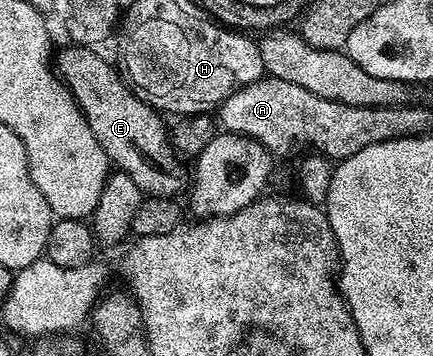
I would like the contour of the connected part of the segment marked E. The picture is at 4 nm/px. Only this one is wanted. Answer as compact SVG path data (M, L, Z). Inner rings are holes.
M70 43L67 49L57 50L56 72L66 84L66 90L74 96L74 101L80 107L88 127L92 127L92 135L96 135L96 143L104 147L106 156L121 172L132 175L136 187L142 189L143 194L152 197L174 197L185 190L188 185L188 173L182 170L183 162L174 151L170 143L168 125L165 125L163 114L144 103L126 84L121 72L113 64L109 65L98 53L93 53L86 43Z

